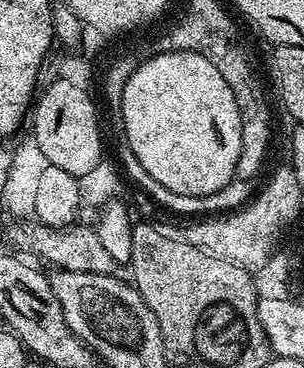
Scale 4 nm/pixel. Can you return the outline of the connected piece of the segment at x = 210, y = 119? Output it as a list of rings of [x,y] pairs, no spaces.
[[[168,52],[159,53],[158,55],[147,55],[147,60],[137,65],[133,69],[127,84],[124,86],[120,109],[122,109],[122,128],[126,131],[125,147],[132,150],[137,167],[143,168],[149,179],[160,182],[160,186],[168,186],[176,194],[188,194],[189,196],[207,196],[216,194],[224,186],[228,186],[235,179],[234,171],[236,162],[240,158],[240,114],[236,106],[236,99],[233,98],[232,90],[229,89],[228,83],[224,82],[224,77],[207,58],[201,57],[200,54],[190,52]]]

